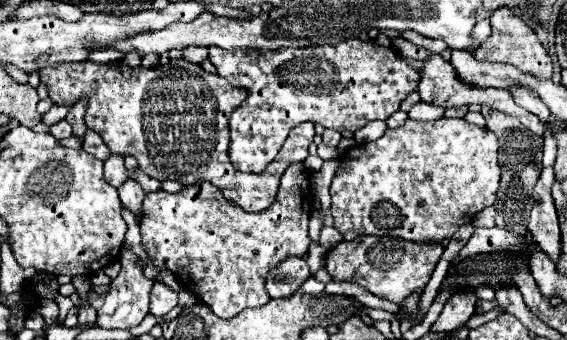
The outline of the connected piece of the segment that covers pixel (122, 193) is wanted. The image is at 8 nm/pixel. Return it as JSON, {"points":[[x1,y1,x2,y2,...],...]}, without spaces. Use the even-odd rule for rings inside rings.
{"points":[[127,180,125,184,119,186,119,198,121,198,123,206,127,206,135,214,135,212,141,212,141,202,145,198,145,192,137,182]]}

